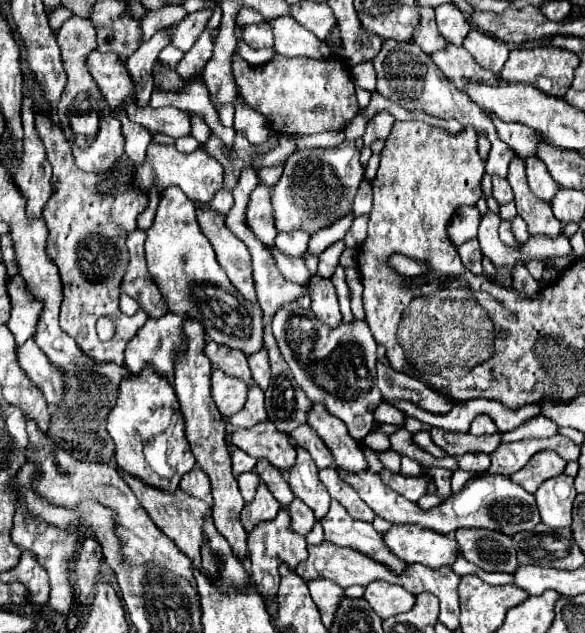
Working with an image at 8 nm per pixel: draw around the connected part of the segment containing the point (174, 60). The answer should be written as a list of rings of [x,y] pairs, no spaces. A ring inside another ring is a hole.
[[[169,44],[169,46],[159,54],[159,60],[161,60],[163,64],[169,64],[171,68],[175,68],[181,58],[183,58],[183,52],[177,50],[173,44]]]

